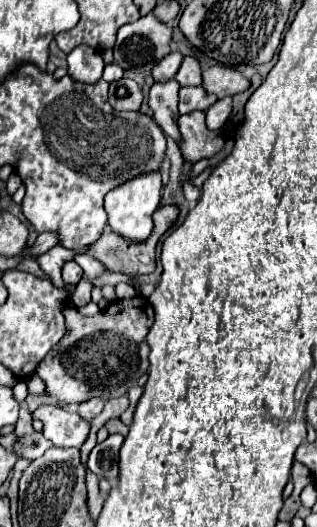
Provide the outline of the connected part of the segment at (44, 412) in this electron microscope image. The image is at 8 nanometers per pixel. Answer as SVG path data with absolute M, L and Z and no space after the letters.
M40 406L32 416L44 422L44 436L58 448L80 448L90 432L90 422L62 406Z

